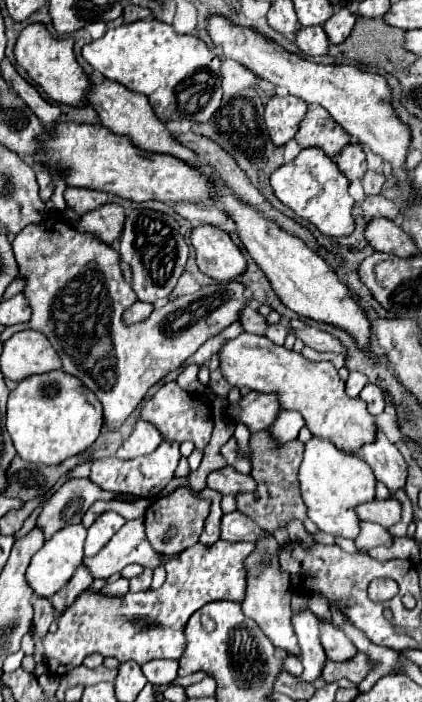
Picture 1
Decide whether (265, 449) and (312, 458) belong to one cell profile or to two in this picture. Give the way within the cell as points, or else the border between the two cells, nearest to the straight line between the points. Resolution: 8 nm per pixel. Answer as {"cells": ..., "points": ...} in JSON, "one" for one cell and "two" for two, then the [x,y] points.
{"cells":"two","points":[[304,444],[303,460],[299,467],[298,480],[303,503],[307,506],[307,518]]}

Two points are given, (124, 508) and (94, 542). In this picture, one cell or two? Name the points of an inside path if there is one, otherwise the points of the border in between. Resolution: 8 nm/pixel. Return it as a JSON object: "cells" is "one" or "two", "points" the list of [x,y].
{"cells":"two","points":[[87,528],[91,527],[97,520],[97,517],[101,513],[105,513],[105,511],[115,511],[115,513],[119,513],[126,520]]}

